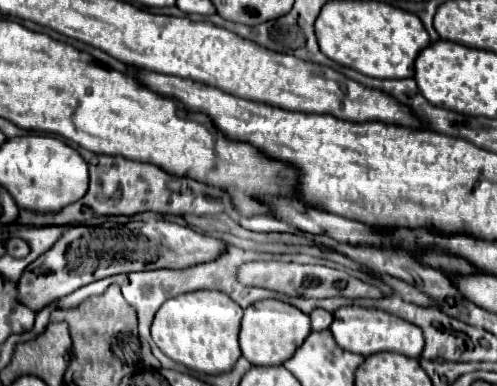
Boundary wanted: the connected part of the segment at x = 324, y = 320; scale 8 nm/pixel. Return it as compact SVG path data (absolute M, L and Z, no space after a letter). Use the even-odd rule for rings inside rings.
M314 309L310 313L310 321L312 321L312 331L324 331L330 327L332 323L332 313L328 313L326 309Z

